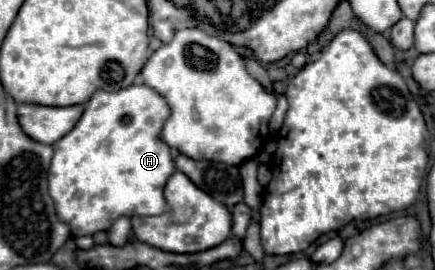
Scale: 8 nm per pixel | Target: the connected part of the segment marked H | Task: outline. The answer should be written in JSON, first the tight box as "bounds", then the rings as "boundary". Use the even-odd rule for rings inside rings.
{"bounds":[49,84,175,238],"boundary":[[[143,84],[141,86],[127,86],[127,88],[117,90],[117,92],[97,90],[91,96],[91,100],[85,104],[85,112],[83,112],[81,120],[75,124],[75,128],[53,144],[53,158],[51,158],[51,166],[49,166],[49,196],[55,202],[55,210],[57,210],[59,220],[67,222],[71,228],[75,228],[75,230],[71,230],[73,238],[85,236],[85,234],[95,234],[99,230],[109,230],[111,224],[121,216],[129,216],[129,218],[131,216],[155,216],[155,214],[163,214],[165,210],[169,210],[169,206],[165,206],[167,200],[163,196],[163,188],[165,188],[169,176],[175,172],[175,164],[173,164],[171,148],[159,138],[159,130],[163,128],[163,122],[167,120],[167,114],[171,114],[167,110],[167,102],[163,102],[163,96],[155,94],[155,90],[151,90],[149,86],[143,86]]]}

